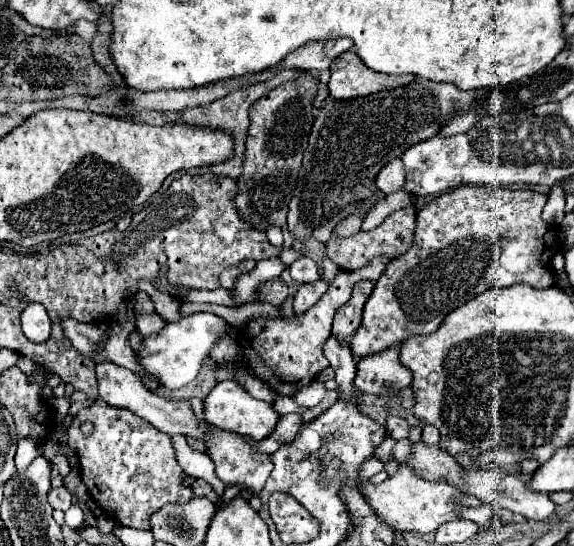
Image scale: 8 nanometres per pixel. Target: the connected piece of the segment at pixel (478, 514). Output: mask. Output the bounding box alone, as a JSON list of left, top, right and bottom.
[461,502,495,528]

